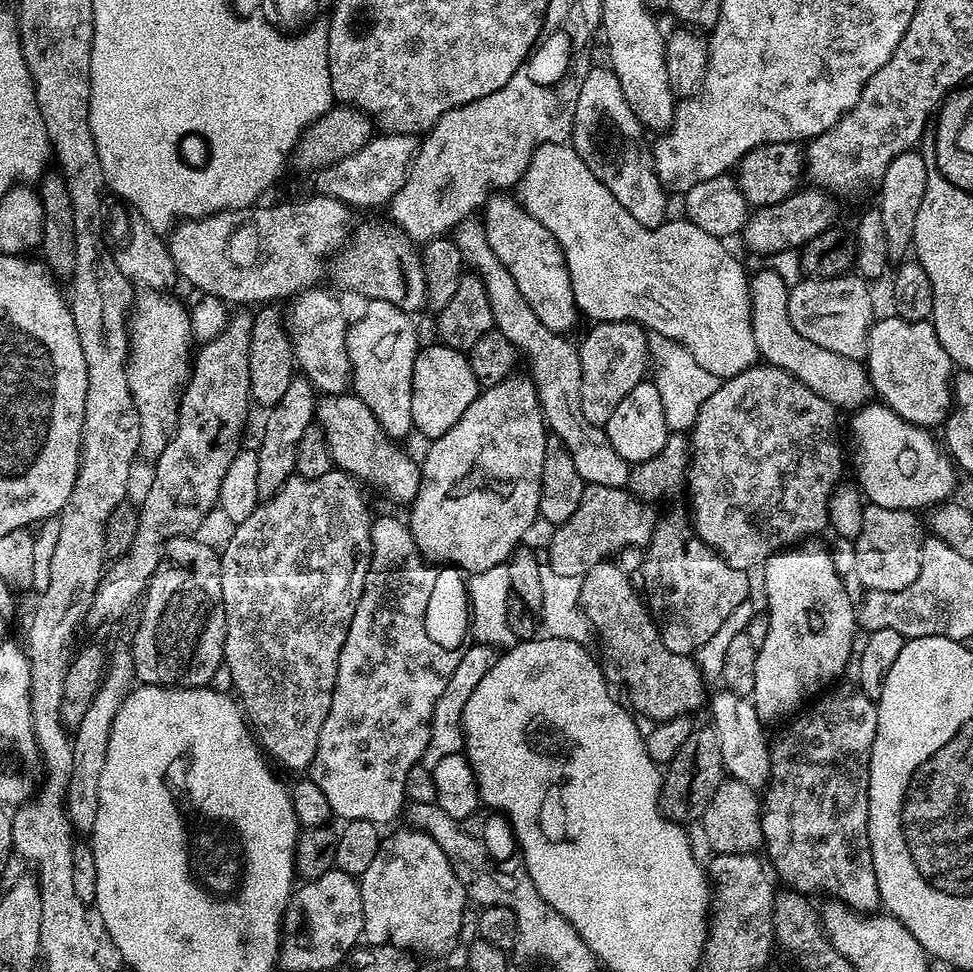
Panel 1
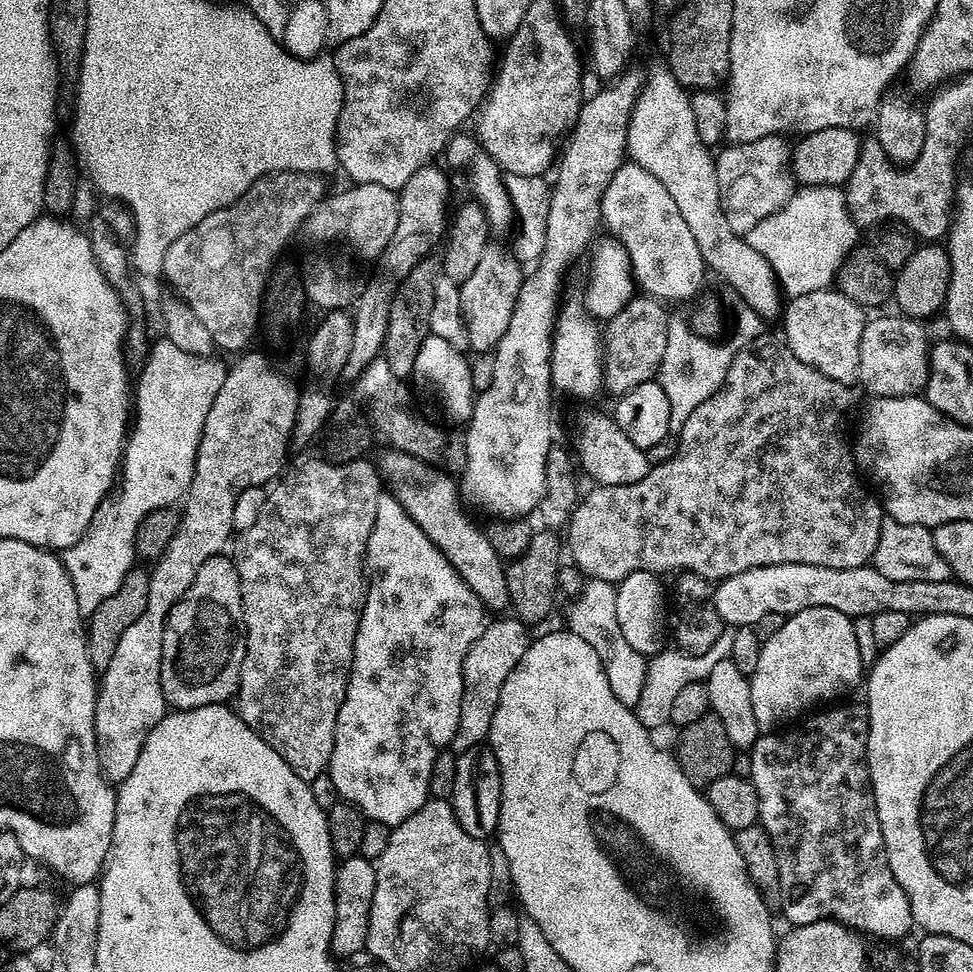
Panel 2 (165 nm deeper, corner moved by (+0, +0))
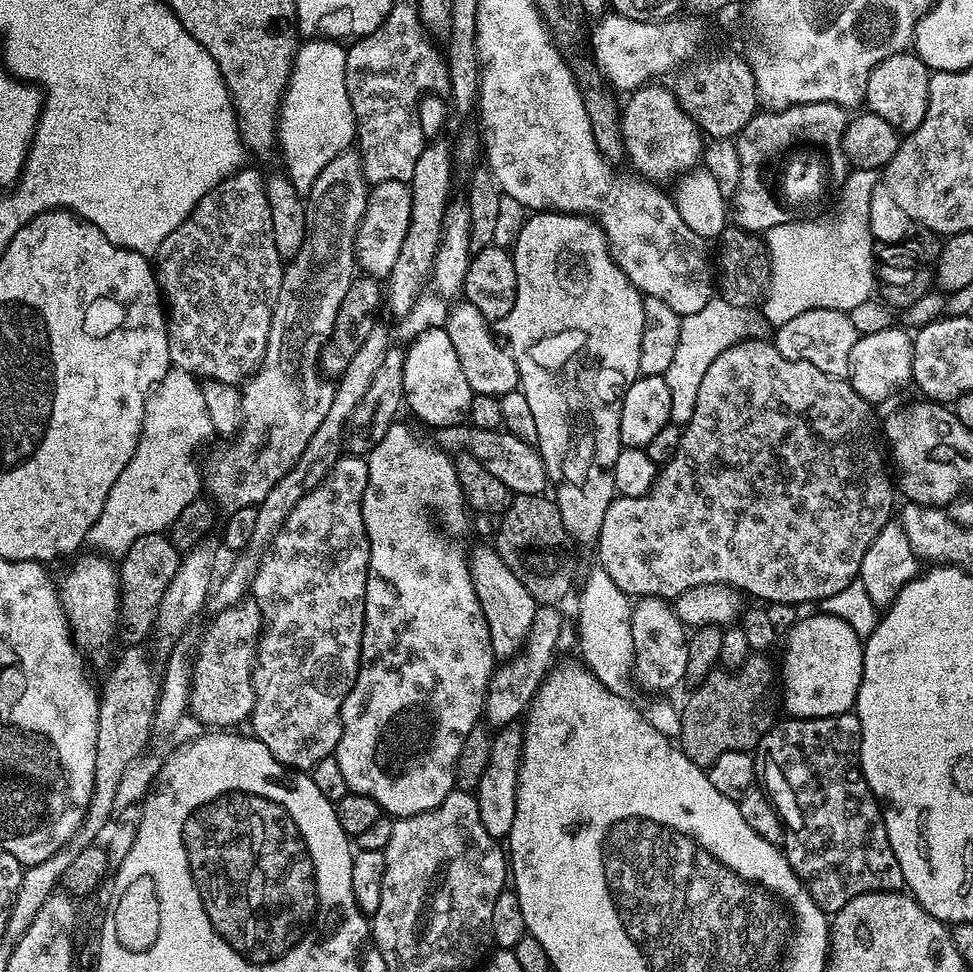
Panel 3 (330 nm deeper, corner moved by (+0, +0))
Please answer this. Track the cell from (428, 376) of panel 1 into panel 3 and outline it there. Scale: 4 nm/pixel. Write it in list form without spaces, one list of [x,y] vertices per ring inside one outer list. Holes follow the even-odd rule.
[[[443,328],[428,329],[407,345],[404,354],[404,404],[432,430],[449,428],[468,420],[474,393],[470,382],[462,375],[458,353]]]

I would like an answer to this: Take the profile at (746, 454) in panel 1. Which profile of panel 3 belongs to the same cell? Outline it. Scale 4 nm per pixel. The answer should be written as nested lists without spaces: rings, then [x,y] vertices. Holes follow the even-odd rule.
[[[767,339],[740,340],[734,346],[722,350],[722,354],[718,354],[718,358],[710,362],[710,370],[706,370],[706,375],[702,377],[702,387],[698,390],[698,406],[694,406],[690,422],[683,425],[674,458],[670,458],[670,462],[666,462],[657,471],[652,489],[641,496],[617,495],[610,502],[610,510],[606,510],[606,518],[602,518],[602,534],[598,545],[599,567],[610,574],[614,586],[618,586],[618,590],[625,592],[629,598],[675,598],[686,590],[703,584],[730,584],[737,590],[745,593],[748,591],[750,595],[757,596],[760,599],[757,601],[768,604],[788,603],[802,606],[811,600],[819,602],[830,598],[830,594],[838,594],[838,590],[850,586],[850,582],[859,577],[862,558],[866,558],[870,542],[878,538],[882,526],[886,526],[894,516],[894,480],[886,463],[881,437],[878,435],[878,420],[876,424],[872,412],[873,405],[868,404],[847,379],[822,374],[822,370],[818,370],[818,366],[810,366],[810,362],[782,358],[775,343]]]

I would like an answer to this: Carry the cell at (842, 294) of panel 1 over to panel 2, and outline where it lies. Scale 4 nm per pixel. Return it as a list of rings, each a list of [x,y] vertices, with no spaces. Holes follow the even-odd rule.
[[[825,290],[791,297],[783,305],[783,320],[782,339],[790,350],[794,350],[797,358],[806,362],[806,366],[814,366],[814,370],[826,374],[826,378],[834,378],[834,382],[852,386],[859,381],[858,362],[862,330],[866,323],[865,309],[842,292]]]

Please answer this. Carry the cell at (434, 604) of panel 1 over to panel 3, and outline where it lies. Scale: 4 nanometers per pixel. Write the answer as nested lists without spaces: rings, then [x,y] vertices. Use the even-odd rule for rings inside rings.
[[[397,422],[390,426],[390,430],[386,430],[386,438],[382,438],[382,442],[378,442],[378,446],[374,446],[374,450],[366,457],[368,485],[362,498],[362,518],[370,542],[370,566],[366,582],[360,673],[342,706],[342,734],[334,753],[338,767],[346,778],[348,791],[374,798],[381,810],[392,818],[434,810],[456,788],[456,759],[462,750],[462,742],[466,742],[466,734],[470,734],[470,730],[474,730],[481,723],[484,699],[488,697],[488,683],[492,681],[494,671],[492,639],[486,626],[486,618],[482,614],[482,606],[478,602],[478,594],[474,594],[474,582],[468,569],[469,557],[466,555],[466,548],[464,552],[463,546],[452,537],[460,536],[467,530],[469,516],[463,490],[459,486],[456,465],[449,453],[439,447],[431,447],[423,444],[403,422]]]

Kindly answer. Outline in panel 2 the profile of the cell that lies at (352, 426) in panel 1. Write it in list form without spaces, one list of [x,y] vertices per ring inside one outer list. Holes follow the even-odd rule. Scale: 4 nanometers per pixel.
[[[387,451],[378,459],[380,478],[387,491],[404,507],[406,514],[418,522],[418,530],[422,530],[422,534],[442,550],[446,562],[458,570],[466,586],[470,586],[470,590],[474,590],[476,597],[484,603],[485,609],[489,613],[496,612],[492,614],[503,613],[509,607],[505,561],[490,546],[485,529],[464,513],[465,505],[457,481],[435,464],[427,464],[405,452]]]

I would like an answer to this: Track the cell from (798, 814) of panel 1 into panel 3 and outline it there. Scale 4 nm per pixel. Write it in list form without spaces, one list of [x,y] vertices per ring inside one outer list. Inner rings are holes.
[[[844,712],[840,716],[810,718],[809,720],[784,718],[773,724],[765,736],[760,739],[758,768],[762,773],[762,788],[767,793],[769,800],[772,801],[772,805],[776,807],[776,813],[780,815],[780,821],[786,829],[782,845],[783,854],[788,859],[788,865],[794,870],[794,874],[799,880],[803,880],[804,886],[808,889],[808,893],[811,894],[814,902],[826,914],[835,914],[838,910],[842,910],[842,906],[846,906],[846,902],[850,902],[850,898],[858,898],[858,894],[899,892],[904,888],[902,866],[898,866],[898,858],[894,858],[894,850],[890,846],[890,838],[886,834],[882,805],[877,800],[876,795],[870,790],[870,786],[864,777],[864,772],[860,768],[861,743],[862,726],[859,718],[852,712]]]

